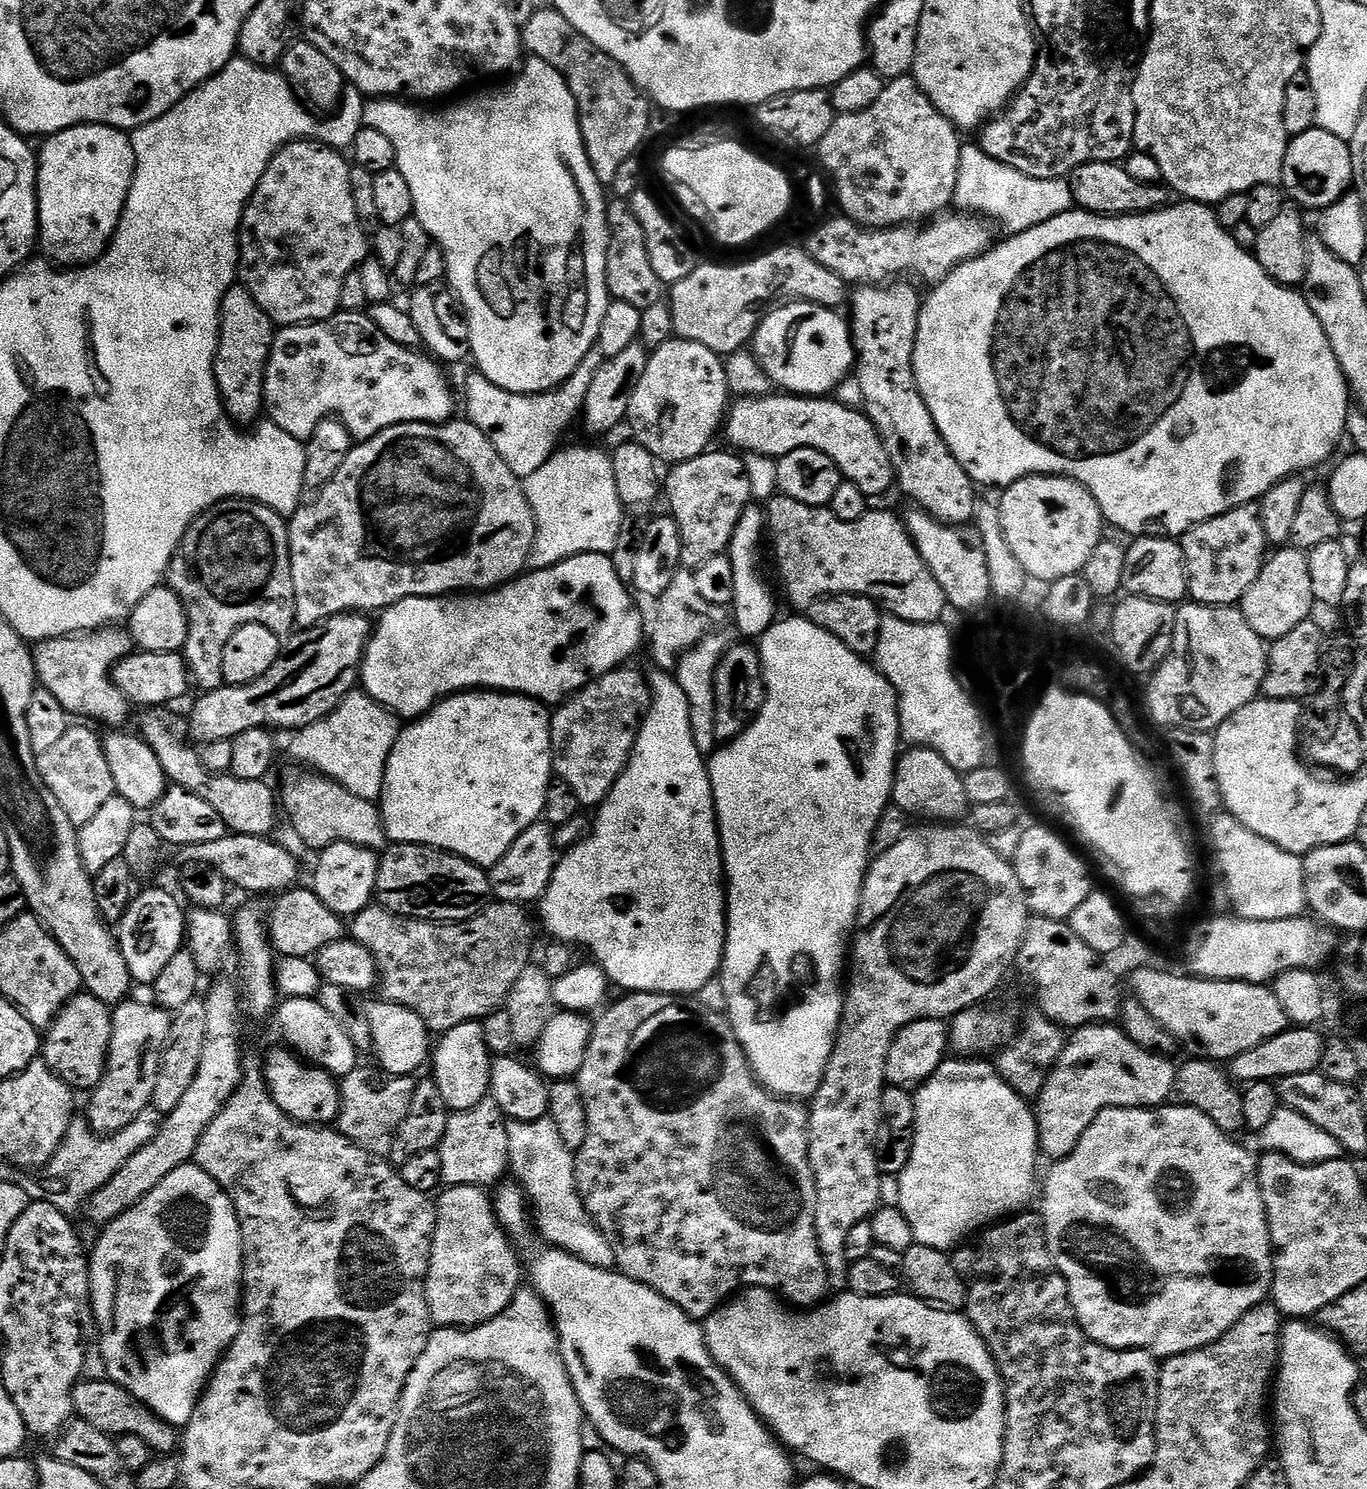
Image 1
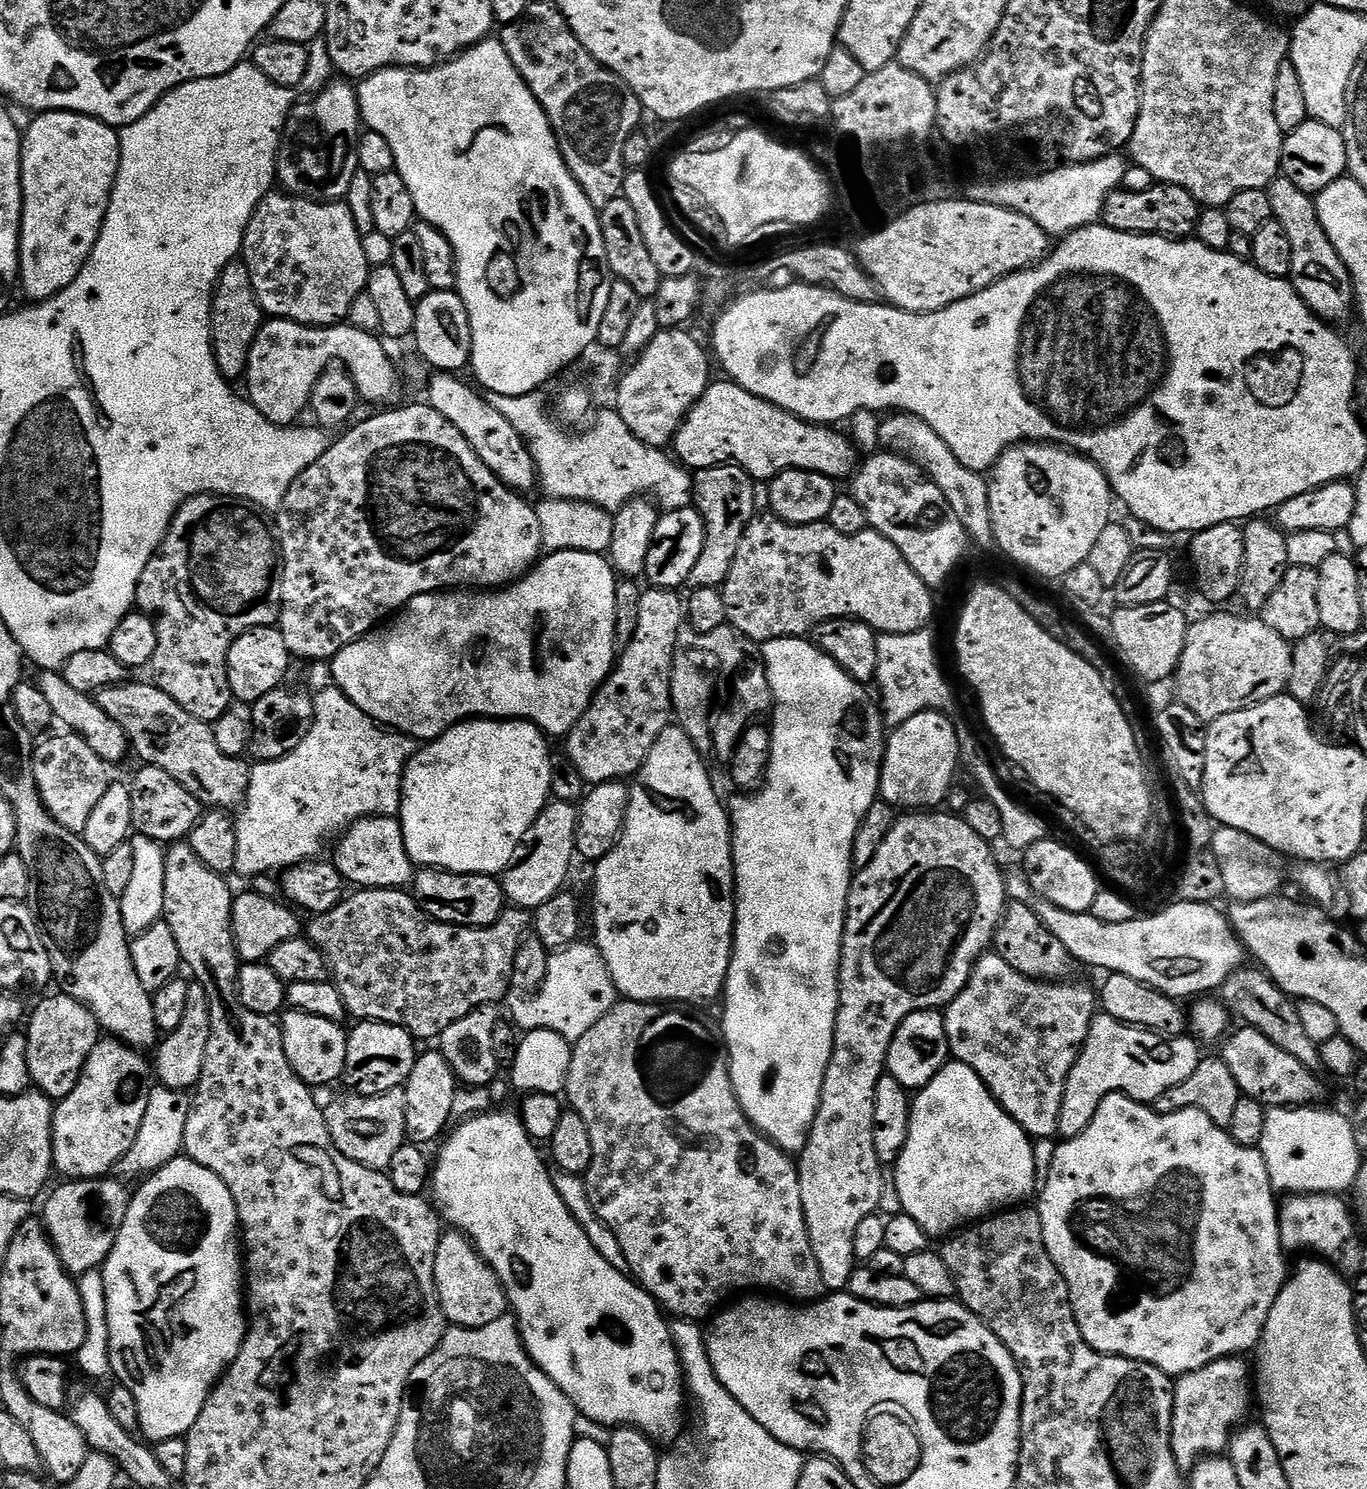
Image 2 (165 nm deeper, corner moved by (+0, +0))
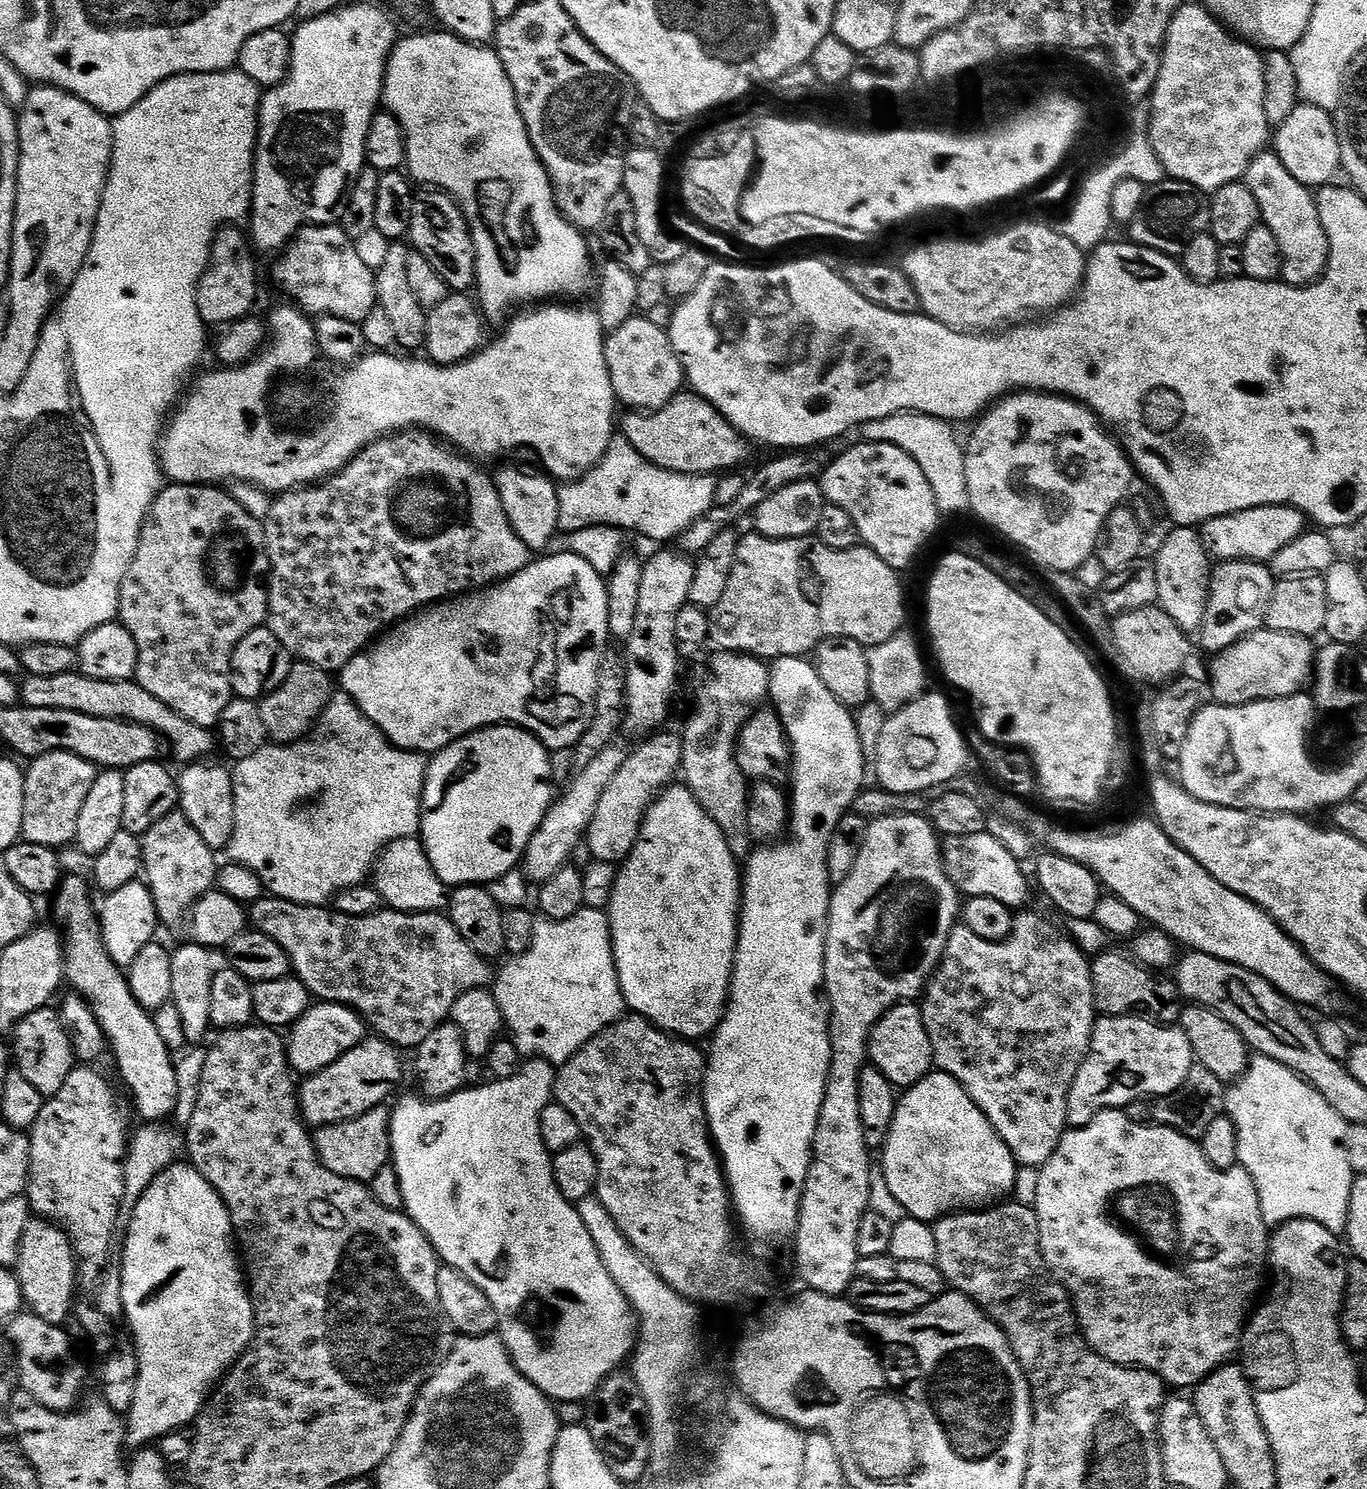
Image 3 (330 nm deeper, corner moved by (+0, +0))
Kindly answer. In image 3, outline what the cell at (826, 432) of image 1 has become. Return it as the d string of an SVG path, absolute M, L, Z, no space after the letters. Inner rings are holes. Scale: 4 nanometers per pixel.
M681 390L656 412L632 410L624 420L622 435L648 462L678 474L724 474L736 470L752 456L753 445L706 398Z

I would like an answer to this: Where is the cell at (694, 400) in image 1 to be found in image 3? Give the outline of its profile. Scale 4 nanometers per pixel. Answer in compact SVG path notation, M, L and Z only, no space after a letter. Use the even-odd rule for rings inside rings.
M647 315L633 316L626 326L607 333L604 341L606 366L617 401L625 409L656 412L685 387L684 367L665 329L654 326Z

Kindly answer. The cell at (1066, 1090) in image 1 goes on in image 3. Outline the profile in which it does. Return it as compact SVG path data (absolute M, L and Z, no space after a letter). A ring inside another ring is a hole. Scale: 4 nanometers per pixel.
M1100 1016L1092 1031L1088 1057L1078 1070L1078 1078L1074 1078L1074 1086L1070 1086L1068 1123L1071 1127L1081 1128L1108 1108L1124 1110L1136 1100L1168 1096L1184 1085L1193 1063L1190 1038L1186 1038L1180 1027L1165 1026L1155 1020L1144 1020L1141 1016Z

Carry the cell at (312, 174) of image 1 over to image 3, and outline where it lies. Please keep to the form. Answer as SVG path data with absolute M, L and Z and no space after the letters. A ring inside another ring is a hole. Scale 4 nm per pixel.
M339 223L310 224L301 228L275 260L272 276L277 286L309 317L346 318L346 322L359 325L366 314L378 306L376 273L362 263L356 242L341 230Z

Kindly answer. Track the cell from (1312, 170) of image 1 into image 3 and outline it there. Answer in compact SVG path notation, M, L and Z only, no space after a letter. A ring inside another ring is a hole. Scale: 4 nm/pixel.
M1301 102L1294 110L1294 114L1290 114L1290 118L1286 118L1286 122L1282 122L1275 129L1274 151L1282 166L1286 166L1286 170L1290 170L1290 174L1294 174L1298 182L1313 190L1321 189L1333 179L1331 176L1335 172L1339 173L1342 168L1338 130L1333 113L1313 104Z

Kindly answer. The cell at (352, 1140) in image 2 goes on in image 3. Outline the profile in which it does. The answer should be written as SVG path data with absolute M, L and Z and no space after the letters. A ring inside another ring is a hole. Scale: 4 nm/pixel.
M381 1106L362 1114L353 1120L344 1120L340 1124L331 1124L325 1128L315 1129L316 1153L330 1170L347 1180L371 1182L378 1170L389 1167L392 1154L392 1113Z

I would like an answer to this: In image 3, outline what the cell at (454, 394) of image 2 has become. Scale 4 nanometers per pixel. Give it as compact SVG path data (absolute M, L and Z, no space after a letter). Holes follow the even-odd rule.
M508 464L494 472L496 489L502 498L502 510L506 510L510 526L514 526L514 532L518 534L518 538L522 538L532 554L551 549L548 547L551 546L552 539L561 531L557 481L539 467L536 468L519 468L516 464Z

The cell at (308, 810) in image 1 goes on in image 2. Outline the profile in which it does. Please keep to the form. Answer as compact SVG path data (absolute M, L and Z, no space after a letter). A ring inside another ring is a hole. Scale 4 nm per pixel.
M367 816L356 820L335 841L336 853L330 856L342 878L357 889L398 888L407 889L414 879L414 861L408 853L408 841L395 816Z

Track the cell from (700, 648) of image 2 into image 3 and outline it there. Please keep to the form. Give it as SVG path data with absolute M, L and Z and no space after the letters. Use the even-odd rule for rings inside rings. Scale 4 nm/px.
M717 651L715 655L716 657L708 664L708 681L697 690L692 713L684 724L680 767L683 783L690 789L692 796L698 798L702 810L706 810L706 814L710 814L710 818L714 818L714 822L718 822L718 826L724 831L726 846L730 846L730 854L734 854L737 861L744 862L754 851L754 841L750 830L747 829L750 781L742 774L736 761L736 743L746 722L754 715L756 709L769 699L770 668L760 657L746 656L743 652Z

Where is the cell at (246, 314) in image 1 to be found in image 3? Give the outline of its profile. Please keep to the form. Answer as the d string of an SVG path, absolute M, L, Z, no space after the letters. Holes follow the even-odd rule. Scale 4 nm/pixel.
M240 226L220 228L216 231L216 239L212 241L212 253L196 291L198 314L204 319L205 325L227 326L253 315L255 308L252 307L256 304L256 260L252 257L254 248L250 243L249 233L245 229L243 232L242 229Z

